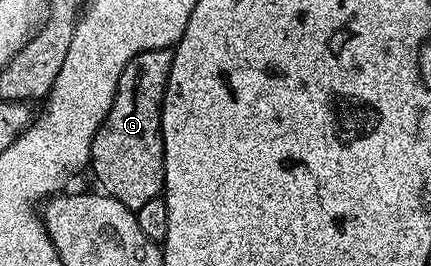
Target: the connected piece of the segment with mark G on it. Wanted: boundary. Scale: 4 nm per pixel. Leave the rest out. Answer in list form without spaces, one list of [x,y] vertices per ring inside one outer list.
[[[155,48],[139,52],[134,59],[126,62],[122,78],[118,78],[118,90],[108,111],[108,117],[98,126],[92,143],[90,169],[101,184],[105,196],[113,196],[131,210],[141,208],[144,203],[157,199],[164,191],[164,139],[162,138],[162,110],[164,95],[170,78],[172,52],[167,48]]]

